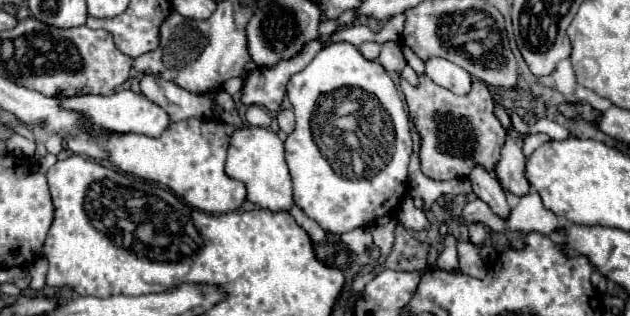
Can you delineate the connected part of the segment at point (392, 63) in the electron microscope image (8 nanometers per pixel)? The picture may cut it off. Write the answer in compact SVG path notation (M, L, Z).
M385 42L383 44L383 50L379 54L379 64L385 68L385 70L395 70L395 72L401 72L405 68L405 58L401 54L401 46L397 42Z

